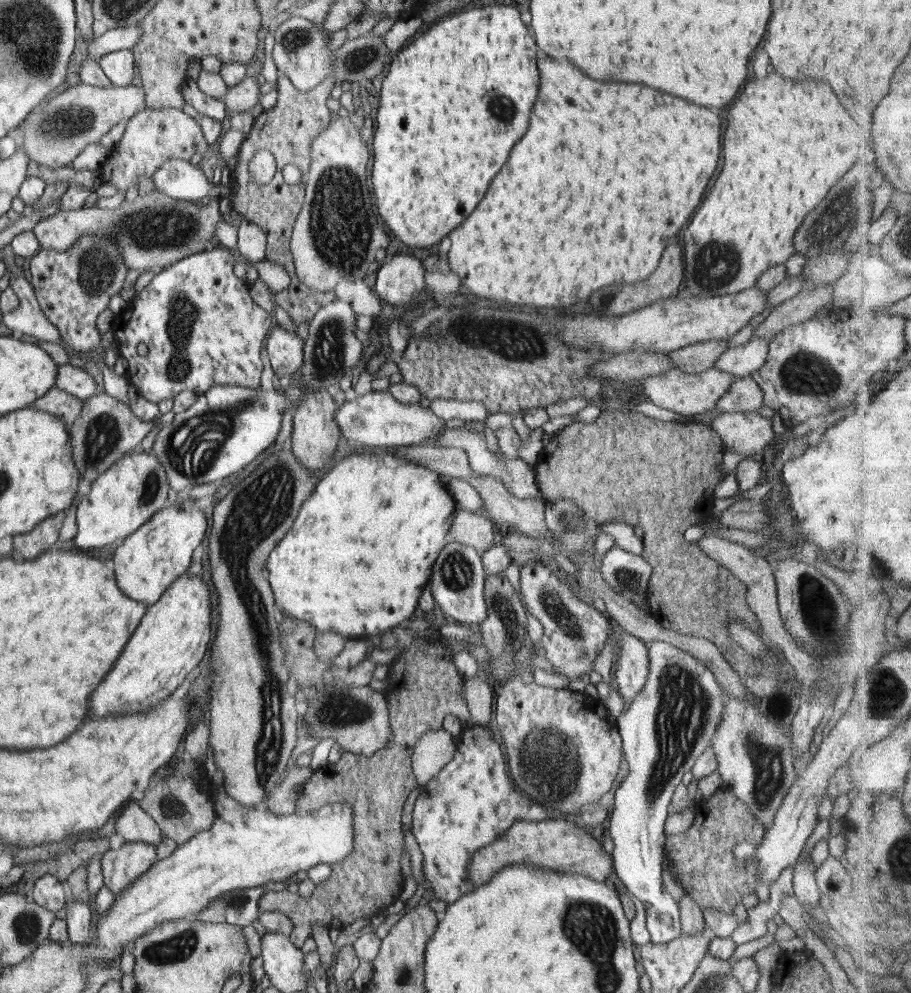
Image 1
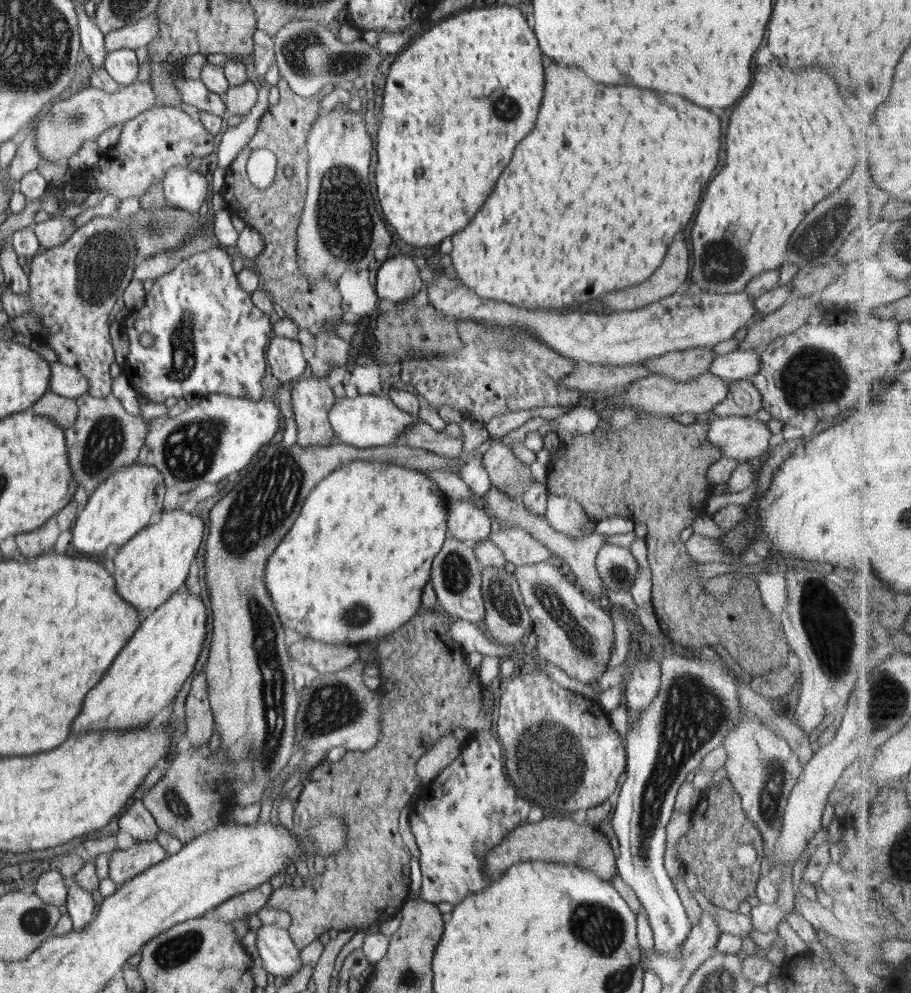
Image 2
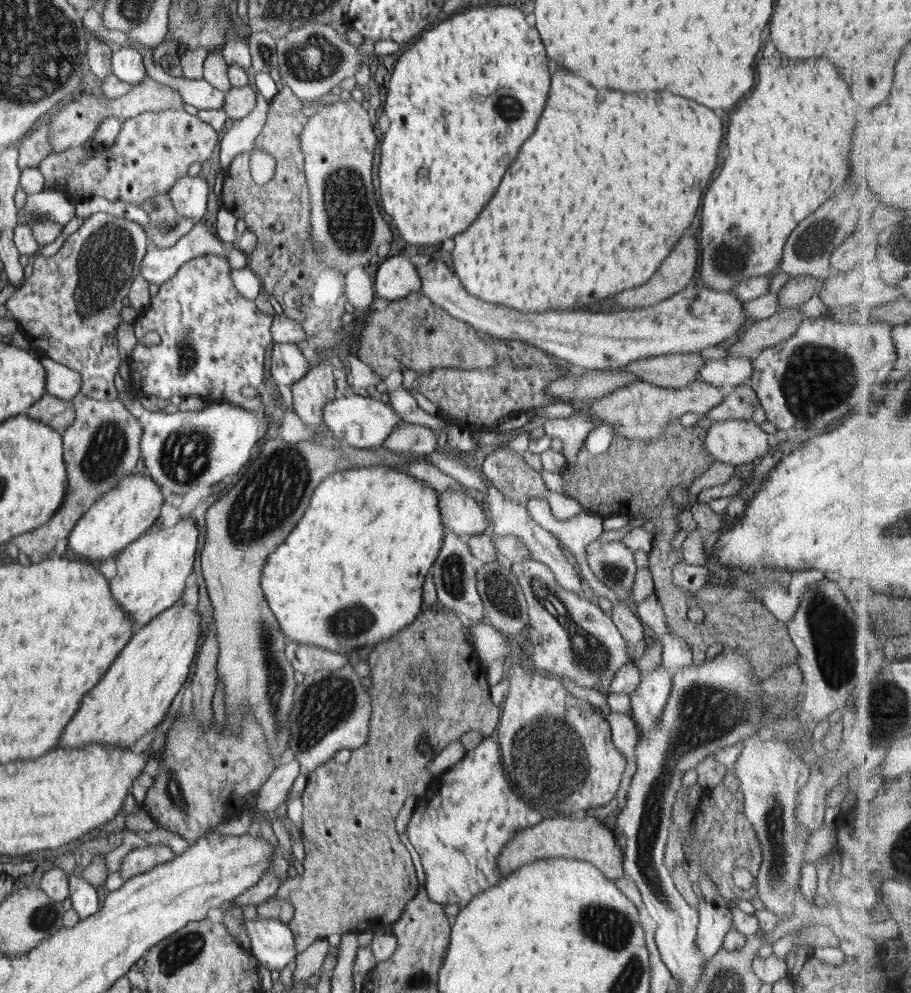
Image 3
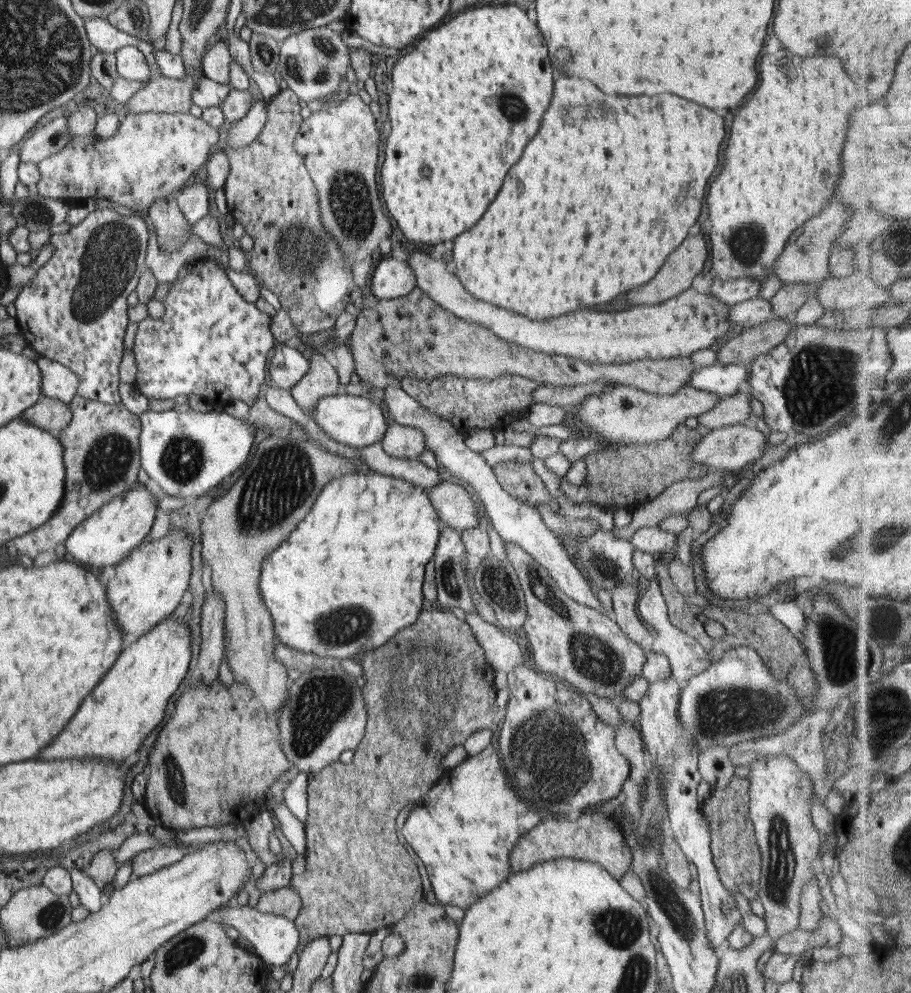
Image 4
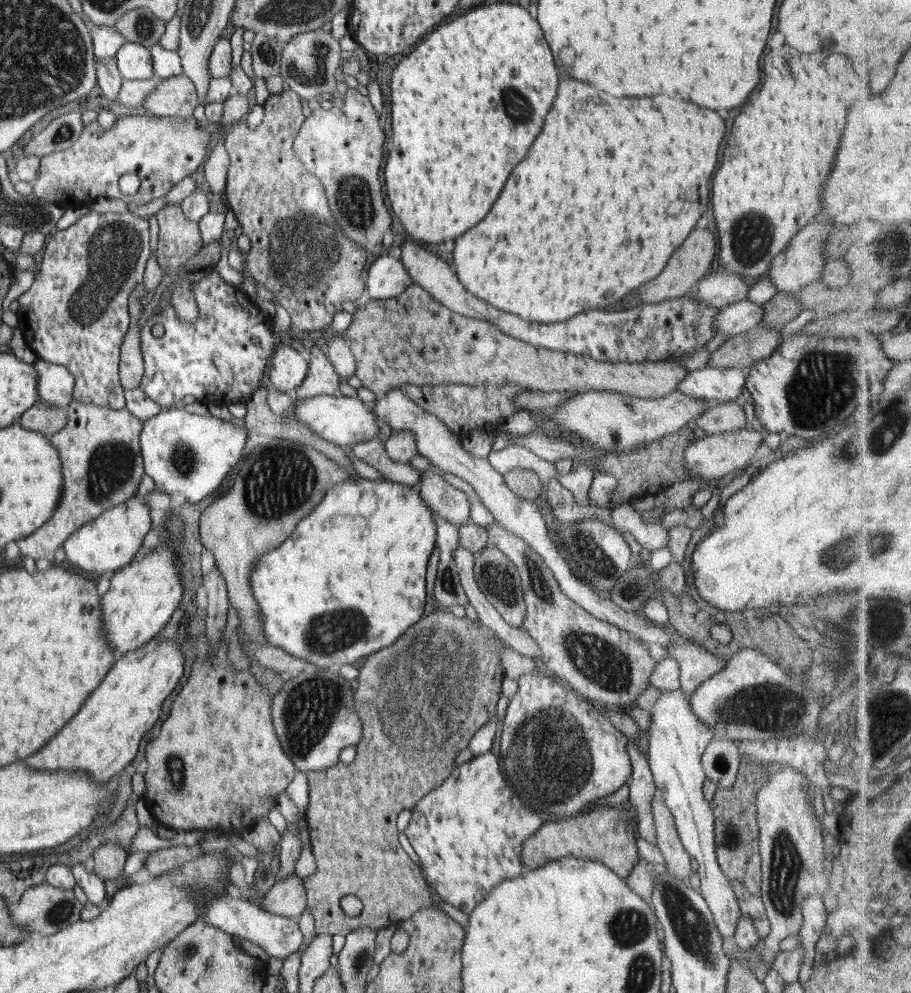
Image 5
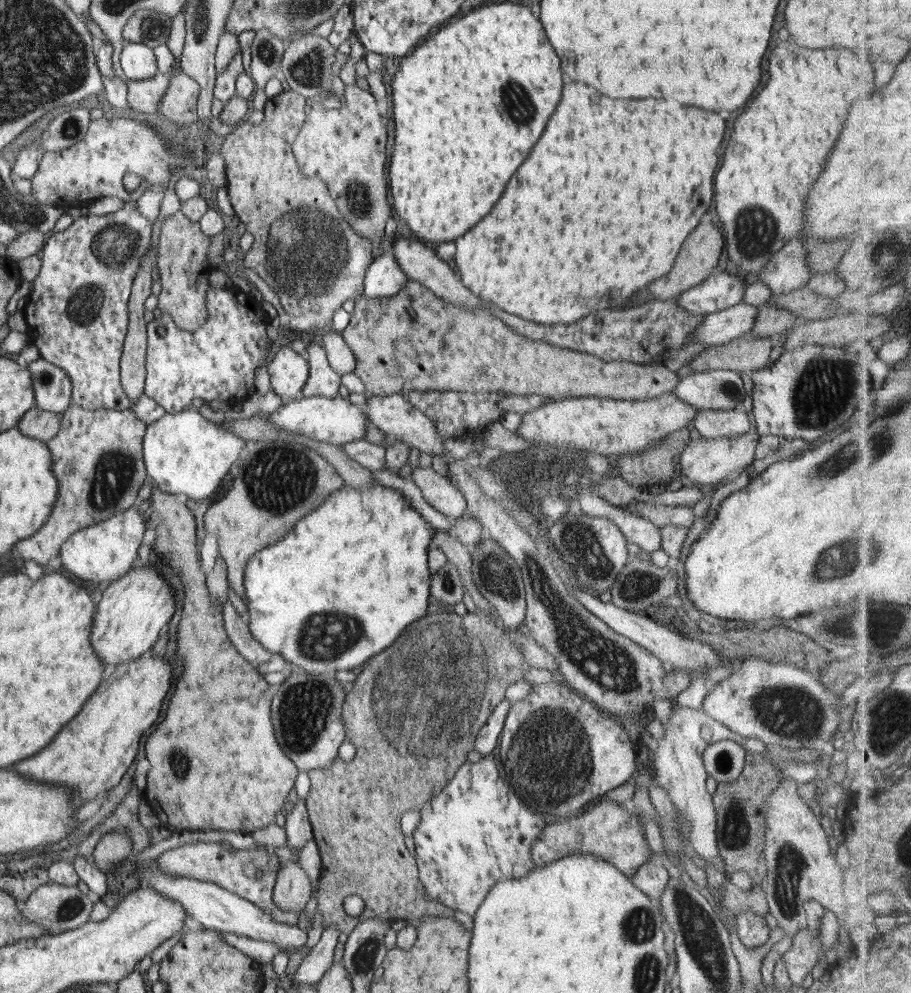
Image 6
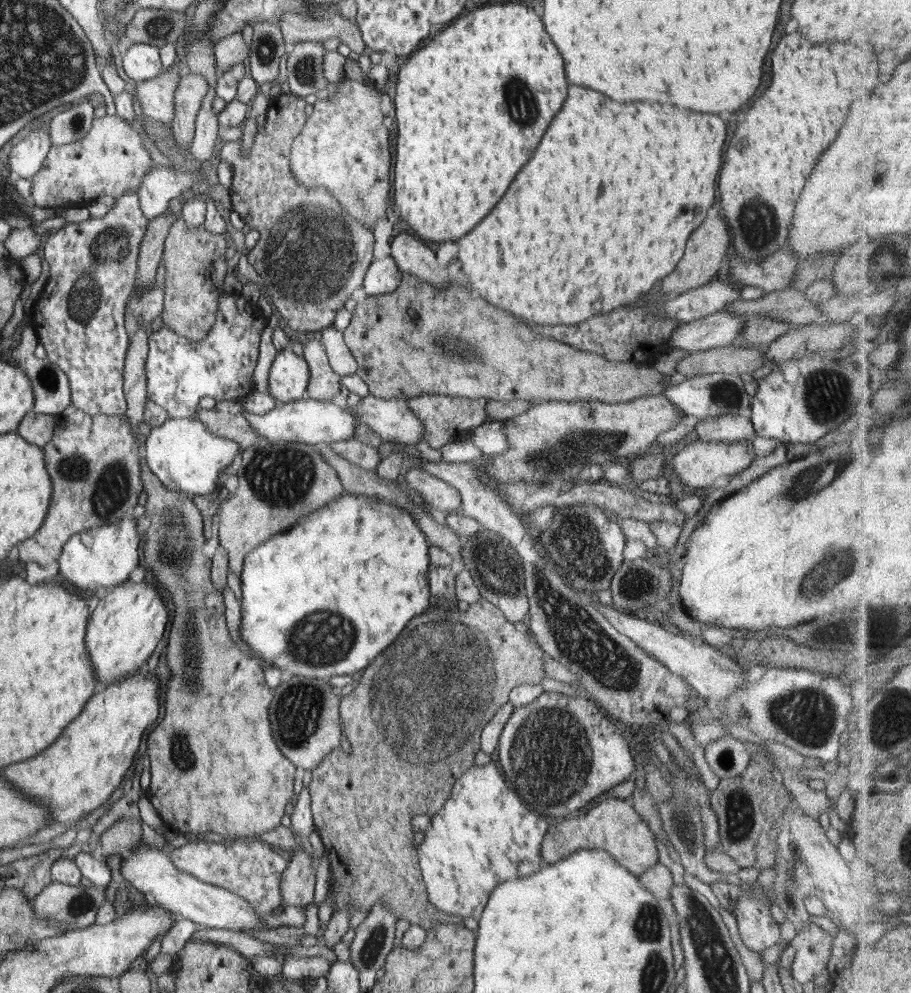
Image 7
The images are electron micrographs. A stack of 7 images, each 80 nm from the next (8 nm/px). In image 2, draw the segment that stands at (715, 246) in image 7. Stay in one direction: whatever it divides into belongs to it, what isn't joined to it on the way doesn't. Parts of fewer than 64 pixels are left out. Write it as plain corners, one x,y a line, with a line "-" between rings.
678,234
676,240
672,242
672,250
668,248
668,254
662,262
662,266
642,284
638,286
632,286
630,288
624,288
624,290
618,290
618,292
610,292
604,296
604,308
606,312
618,312
618,311
632,311
641,309
650,303
662,300
667,296
674,295
676,291
681,291
686,285
686,278
689,276
689,270
691,269
691,254
688,250
688,240
684,238
684,234

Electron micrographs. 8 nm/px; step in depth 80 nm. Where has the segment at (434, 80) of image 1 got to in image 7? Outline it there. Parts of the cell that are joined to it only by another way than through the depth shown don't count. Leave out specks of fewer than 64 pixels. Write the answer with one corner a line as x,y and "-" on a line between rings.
482,4
477,10
451,21
442,32
434,32
426,46
407,56
403,64
399,66
393,112
398,123
396,163
394,164
394,188
396,188
394,204
400,210
400,216
416,230
416,234
425,242
427,240
439,243
444,243
446,240
456,242
464,234
468,234
484,216
488,216
488,212
496,206
496,202
502,198
502,194
512,184
514,176
528,162
538,142
542,140
548,124
552,122
556,112
562,108
566,96
568,96
568,82
564,74
564,60
558,54
556,46
552,44
548,32
544,30
540,16
536,16
532,8
526,8
522,4
502,4
502,6

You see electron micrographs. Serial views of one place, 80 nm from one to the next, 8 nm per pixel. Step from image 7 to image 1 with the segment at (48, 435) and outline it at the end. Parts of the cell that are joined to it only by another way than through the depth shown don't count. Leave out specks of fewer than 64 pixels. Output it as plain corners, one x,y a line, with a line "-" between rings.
53,387
45,396
37,399
31,406
35,410
48,412
62,419
68,426
78,419
82,412
83,400

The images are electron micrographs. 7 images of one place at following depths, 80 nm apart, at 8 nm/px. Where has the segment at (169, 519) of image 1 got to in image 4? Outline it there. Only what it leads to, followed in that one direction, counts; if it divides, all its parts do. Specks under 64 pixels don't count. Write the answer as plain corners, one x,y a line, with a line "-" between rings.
171,528
169,533
160,539
146,538
122,562
116,566
116,574
108,581
107,600
117,620
117,626
123,629
124,642
130,645
143,634
154,628
159,622
171,616
176,610
184,592
189,587
191,577
192,539
183,528

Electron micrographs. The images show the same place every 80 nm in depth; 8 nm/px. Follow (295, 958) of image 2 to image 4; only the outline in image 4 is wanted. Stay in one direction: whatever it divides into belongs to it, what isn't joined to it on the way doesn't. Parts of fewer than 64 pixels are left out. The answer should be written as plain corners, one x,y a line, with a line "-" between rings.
230,902
225,907
218,909
220,915
220,924
226,923
234,927
252,946
254,946
255,955
260,957
266,966
272,968
284,968
289,962
290,956
295,954
299,946
299,932
294,926
294,921
268,913
260,912
256,907
238,906

